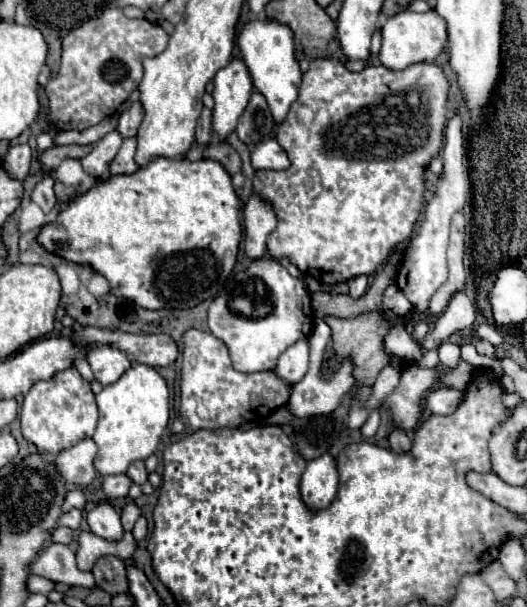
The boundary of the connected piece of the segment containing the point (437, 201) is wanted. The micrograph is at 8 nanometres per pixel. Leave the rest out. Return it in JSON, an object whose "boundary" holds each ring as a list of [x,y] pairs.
{"boundary":[[[459,117],[449,119],[445,129],[445,147],[441,157],[445,165],[445,175],[439,179],[437,195],[431,197],[431,201],[425,205],[425,219],[417,231],[417,235],[411,239],[405,255],[405,263],[399,269],[399,277],[403,279],[403,295],[413,305],[413,317],[419,317],[427,311],[431,295],[445,283],[447,279],[447,243],[449,243],[449,227],[453,213],[461,211],[472,198],[470,169],[465,159],[465,138],[462,132],[462,121]]]}

